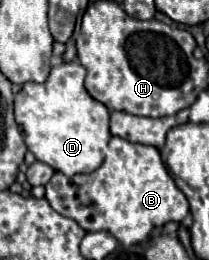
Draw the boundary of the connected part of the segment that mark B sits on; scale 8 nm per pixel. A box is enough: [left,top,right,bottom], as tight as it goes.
[46,137,188,243]

